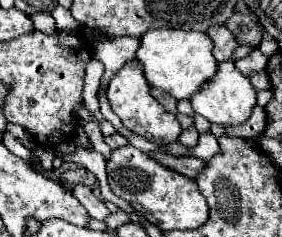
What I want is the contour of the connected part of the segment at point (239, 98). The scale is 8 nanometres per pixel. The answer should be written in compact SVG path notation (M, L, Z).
M223 61L217 65L217 73L197 91L191 95L191 105L195 113L203 115L207 121L217 123L217 125L239 125L249 119L253 107L257 105L255 101L255 89L249 83L249 79L235 67L233 61Z

